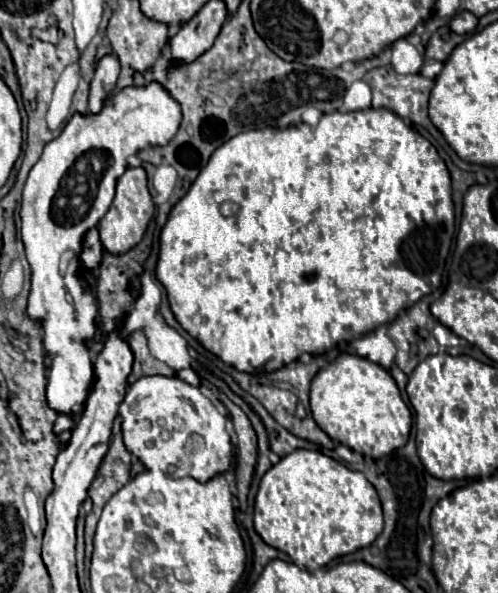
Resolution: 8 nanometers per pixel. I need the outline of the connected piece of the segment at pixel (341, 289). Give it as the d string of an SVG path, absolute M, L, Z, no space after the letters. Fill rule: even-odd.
M371 107L363 111L333 111L325 113L315 127L299 123L287 129L267 127L245 131L217 147L209 163L193 181L187 195L169 213L159 239L157 279L167 291L169 307L179 325L191 337L201 341L207 351L215 353L221 361L233 365L239 371L265 373L295 361L301 353L325 353L341 341L353 341L379 325L387 325L397 317L399 311L411 307L423 295L429 295L433 289L433 277L441 279L453 233L455 213L451 199L451 177L437 149L389 109ZM223 201L235 201L239 205L239 215L223 217L217 209Z

